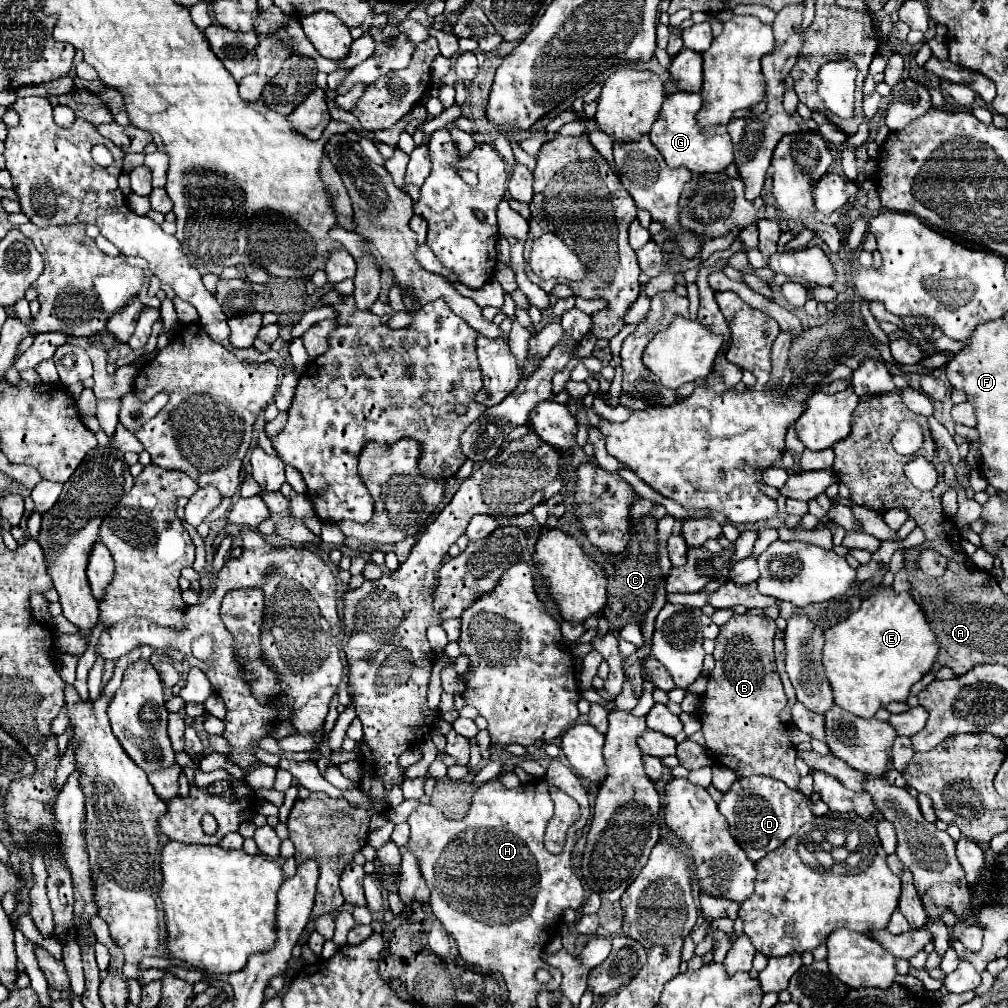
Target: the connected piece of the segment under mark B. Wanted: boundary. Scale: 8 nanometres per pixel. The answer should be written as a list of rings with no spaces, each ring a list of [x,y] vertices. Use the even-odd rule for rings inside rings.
[[[734,614],[714,640],[716,666],[708,678],[708,690],[700,704],[700,722],[706,748],[720,764],[736,772],[738,778],[762,774],[798,788],[800,774],[794,766],[796,748],[788,738],[778,714],[786,706],[786,694],[776,672],[774,636],[776,622],[758,614]]]

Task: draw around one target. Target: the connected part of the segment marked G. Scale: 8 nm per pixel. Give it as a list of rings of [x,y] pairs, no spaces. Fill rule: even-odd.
[[[690,92],[668,94],[650,130],[650,142],[660,150],[670,168],[684,166],[694,174],[722,172],[726,166],[734,162],[732,140],[726,132],[726,126],[712,126],[712,128],[698,126],[696,110],[700,110],[700,106],[702,106],[700,94],[690,94]]]

